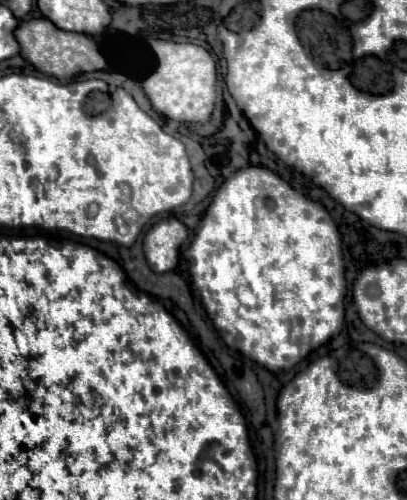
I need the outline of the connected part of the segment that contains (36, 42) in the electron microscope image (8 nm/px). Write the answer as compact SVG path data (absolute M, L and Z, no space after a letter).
M30 19L20 23L20 27L16 29L16 39L20 43L20 55L24 59L28 59L38 71L56 77L58 81L70 81L80 73L90 73L90 71L102 71L106 69L108 61L106 57L98 51L98 45L92 37L84 35L84 33L64 33L62 29L58 29L56 25L52 25L52 21L48 19Z

